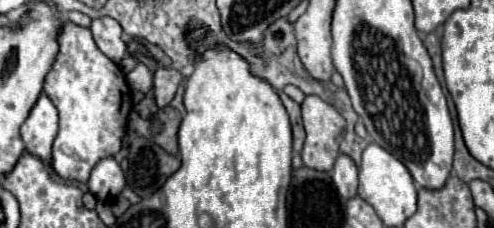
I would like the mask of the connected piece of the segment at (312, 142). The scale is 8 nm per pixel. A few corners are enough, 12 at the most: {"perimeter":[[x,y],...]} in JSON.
{"perimeter":[[318,96],[302,102],[306,168],[328,172],[346,120]]}

